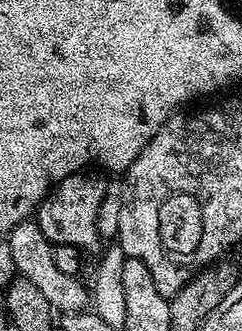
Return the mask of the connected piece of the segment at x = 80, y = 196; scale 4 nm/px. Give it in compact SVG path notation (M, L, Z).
M92 171L71 173L44 198L44 202L34 214L34 222L53 246L69 245L72 249L92 249L102 241L96 224L98 209L102 207L102 199L107 195L109 188L109 182L95 177Z

